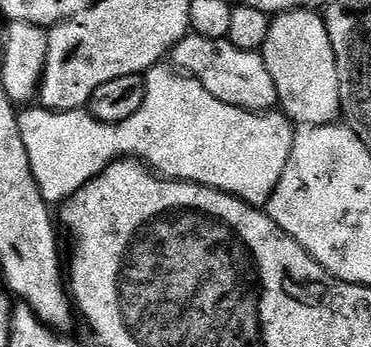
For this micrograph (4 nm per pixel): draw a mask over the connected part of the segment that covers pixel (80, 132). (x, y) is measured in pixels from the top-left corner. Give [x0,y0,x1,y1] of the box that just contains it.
[19,67,294,206]

